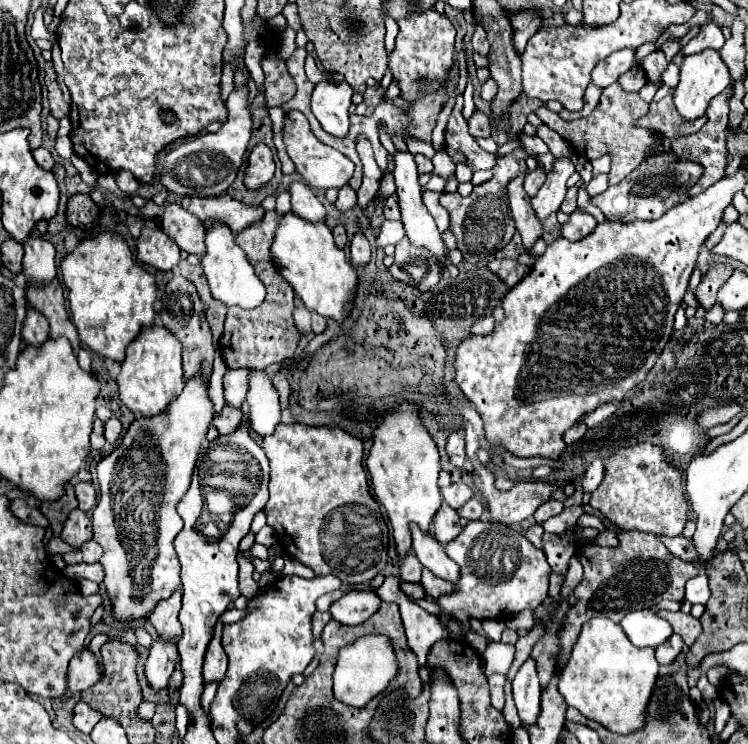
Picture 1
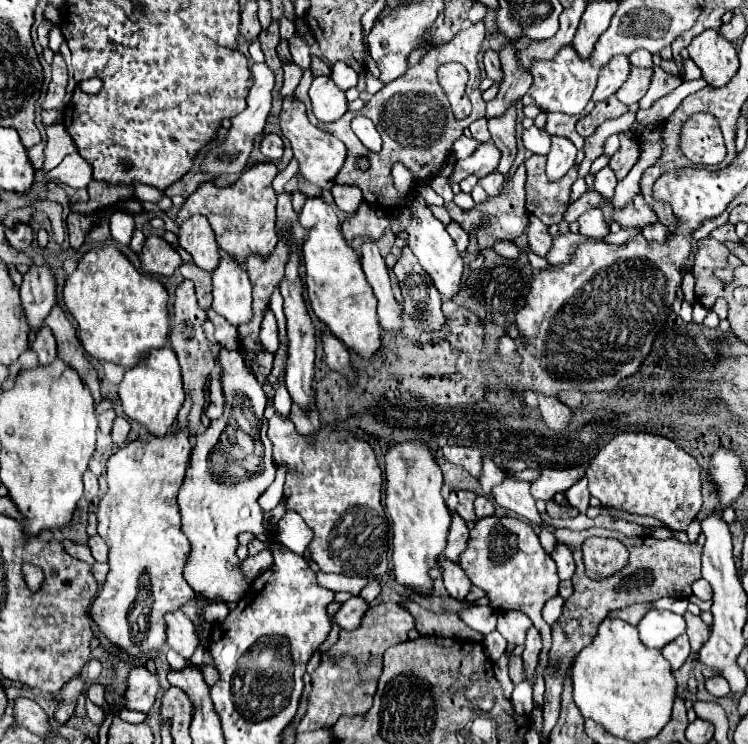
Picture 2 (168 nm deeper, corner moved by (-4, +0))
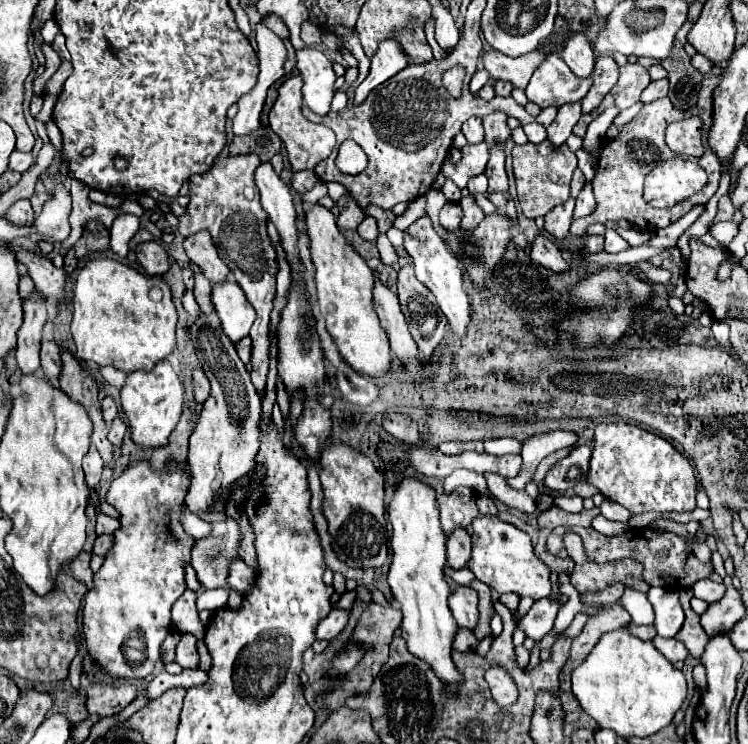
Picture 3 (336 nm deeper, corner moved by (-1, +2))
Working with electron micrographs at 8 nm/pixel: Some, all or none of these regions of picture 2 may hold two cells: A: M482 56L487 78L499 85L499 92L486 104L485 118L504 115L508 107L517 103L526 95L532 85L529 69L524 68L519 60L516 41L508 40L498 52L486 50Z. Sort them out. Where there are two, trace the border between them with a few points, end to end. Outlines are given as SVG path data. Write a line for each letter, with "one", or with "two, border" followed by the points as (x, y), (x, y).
A: two, border (499, 53), (498, 58), (502, 79), (498, 84)

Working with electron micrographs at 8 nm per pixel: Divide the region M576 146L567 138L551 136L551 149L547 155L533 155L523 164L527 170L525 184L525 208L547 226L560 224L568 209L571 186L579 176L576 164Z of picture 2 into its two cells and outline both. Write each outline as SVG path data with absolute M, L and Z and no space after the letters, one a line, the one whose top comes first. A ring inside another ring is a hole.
M551 136L551 149L547 154L546 174L549 180L557 181L569 175L576 164L576 146L567 138Z
M533 155L523 164L527 170L525 208L547 226L560 224L568 209L571 186L579 176L578 165L569 175L551 181L546 174L547 155Z

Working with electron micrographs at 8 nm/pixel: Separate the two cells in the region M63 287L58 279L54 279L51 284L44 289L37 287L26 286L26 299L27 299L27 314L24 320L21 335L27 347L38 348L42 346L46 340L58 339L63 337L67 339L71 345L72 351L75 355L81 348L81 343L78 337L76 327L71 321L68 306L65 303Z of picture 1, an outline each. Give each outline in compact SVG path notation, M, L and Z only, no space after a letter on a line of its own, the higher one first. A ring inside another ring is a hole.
M54 279L44 289L26 286L27 307L46 317L49 322L49 339L67 339L73 353L77 355L82 345L71 321L62 288L58 279Z
M28 308L21 335L27 347L42 346L46 340L49 340L48 320L40 312Z

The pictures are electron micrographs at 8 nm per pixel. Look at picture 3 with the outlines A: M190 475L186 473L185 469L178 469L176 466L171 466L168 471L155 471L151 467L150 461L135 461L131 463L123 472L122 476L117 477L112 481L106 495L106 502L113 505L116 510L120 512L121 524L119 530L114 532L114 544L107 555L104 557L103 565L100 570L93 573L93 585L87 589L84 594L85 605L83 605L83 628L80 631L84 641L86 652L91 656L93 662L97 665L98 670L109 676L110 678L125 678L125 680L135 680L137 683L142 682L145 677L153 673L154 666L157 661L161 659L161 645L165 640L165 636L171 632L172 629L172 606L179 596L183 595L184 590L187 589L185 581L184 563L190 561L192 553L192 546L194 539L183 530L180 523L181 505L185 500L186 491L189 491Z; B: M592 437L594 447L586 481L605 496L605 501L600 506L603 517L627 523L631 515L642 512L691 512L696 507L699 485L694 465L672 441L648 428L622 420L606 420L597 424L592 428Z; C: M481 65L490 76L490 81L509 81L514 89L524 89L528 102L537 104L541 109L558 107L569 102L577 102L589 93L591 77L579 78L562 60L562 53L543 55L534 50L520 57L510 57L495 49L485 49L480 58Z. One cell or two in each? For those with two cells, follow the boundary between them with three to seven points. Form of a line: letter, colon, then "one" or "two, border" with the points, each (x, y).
A: one
B: two, border (605, 499), (620, 503), (632, 514)
C: two, border (547, 56), (532, 72), (526, 86), (523, 88)

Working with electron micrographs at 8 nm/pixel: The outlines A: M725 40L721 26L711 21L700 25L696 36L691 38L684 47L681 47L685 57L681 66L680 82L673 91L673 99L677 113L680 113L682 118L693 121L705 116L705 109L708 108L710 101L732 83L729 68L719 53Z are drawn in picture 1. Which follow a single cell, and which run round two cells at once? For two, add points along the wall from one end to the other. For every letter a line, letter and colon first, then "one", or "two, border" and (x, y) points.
A: two, border (718, 50), (708, 47), (685, 56)

